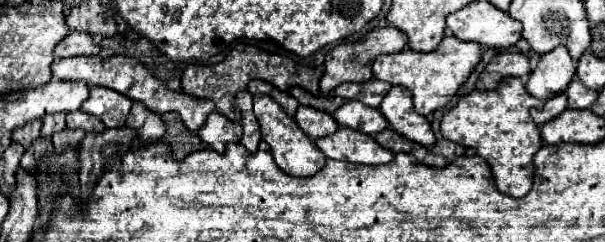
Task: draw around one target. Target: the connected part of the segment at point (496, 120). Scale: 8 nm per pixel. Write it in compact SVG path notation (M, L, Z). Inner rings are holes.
M504 78L492 92L474 90L462 96L460 102L444 114L440 132L450 142L474 148L492 166L498 190L520 198L532 190L534 154L542 148L540 126L530 118L532 106L544 106L544 102L526 92L522 78Z

